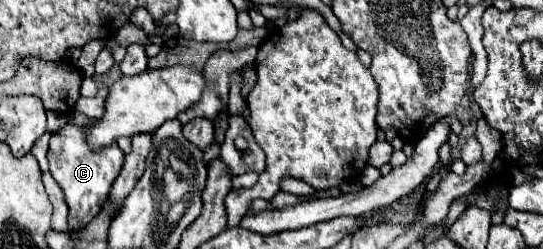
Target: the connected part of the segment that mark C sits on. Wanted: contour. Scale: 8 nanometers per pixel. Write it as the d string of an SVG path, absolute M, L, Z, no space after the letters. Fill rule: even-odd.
M66 124L50 138L50 172L64 192L64 200L68 204L68 228L72 232L82 230L100 212L100 204L104 204L104 200L108 198L108 192L120 172L120 164L124 162L124 152L118 148L116 142L98 150L90 148L88 132L92 128L92 124Z

